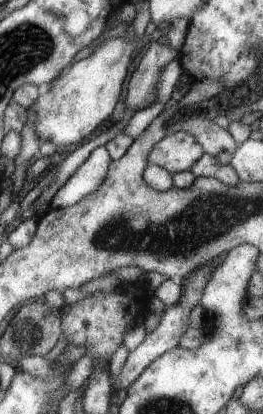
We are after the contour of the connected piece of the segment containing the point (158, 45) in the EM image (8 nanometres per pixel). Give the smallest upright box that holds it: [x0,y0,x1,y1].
[125,37,180,112]

